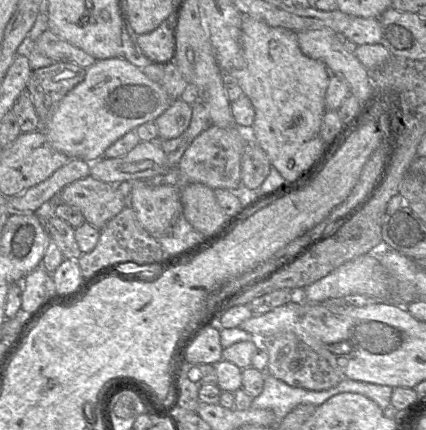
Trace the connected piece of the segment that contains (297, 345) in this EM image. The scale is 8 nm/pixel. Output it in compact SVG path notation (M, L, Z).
M277 333L257 339L267 349L269 360L266 371L292 387L321 391L335 387L343 378L323 357L293 333Z

